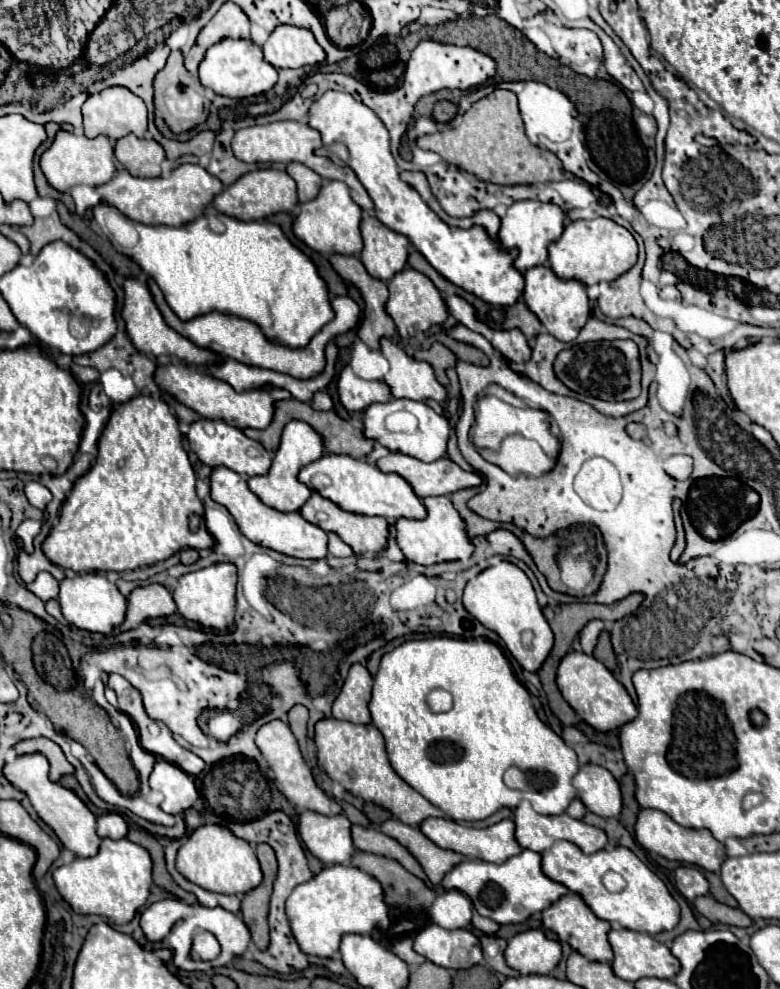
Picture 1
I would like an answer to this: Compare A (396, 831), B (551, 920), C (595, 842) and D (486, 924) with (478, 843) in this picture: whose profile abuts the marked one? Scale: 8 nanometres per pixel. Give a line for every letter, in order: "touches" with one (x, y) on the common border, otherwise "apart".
A: touches (439, 845)
B: apart
C: touches (514, 834)
D: apart

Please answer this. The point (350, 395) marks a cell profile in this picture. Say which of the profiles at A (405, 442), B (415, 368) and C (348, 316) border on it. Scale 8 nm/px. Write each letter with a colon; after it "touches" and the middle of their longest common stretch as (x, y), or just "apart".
A: touches (377, 402)
B: touches (388, 387)
C: apart

